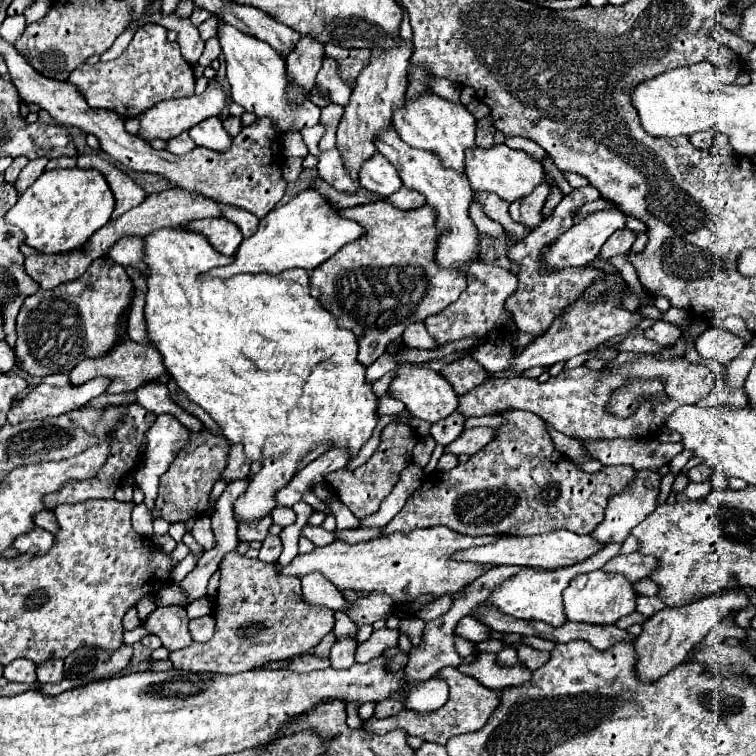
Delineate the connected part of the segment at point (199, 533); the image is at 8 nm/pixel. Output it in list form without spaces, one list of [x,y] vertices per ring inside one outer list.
[[[200,515],[200,519],[196,519],[194,527],[192,527],[192,537],[202,545],[202,549],[212,549],[216,547],[216,537],[210,529],[210,517],[208,515]]]

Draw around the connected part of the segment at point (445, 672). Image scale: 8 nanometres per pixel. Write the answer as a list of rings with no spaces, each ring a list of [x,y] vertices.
[[[444,667],[440,671],[440,675],[450,685],[450,699],[448,699],[448,703],[444,707],[440,707],[440,711],[432,711],[430,715],[416,715],[416,713],[404,709],[398,715],[388,717],[388,719],[374,719],[372,717],[372,719],[368,719],[364,723],[364,729],[372,731],[376,735],[384,735],[388,731],[402,729],[402,731],[406,731],[406,735],[422,737],[424,741],[438,743],[438,745],[446,745],[446,741],[450,737],[480,731],[484,727],[484,723],[488,721],[488,717],[492,715],[492,711],[500,705],[500,693],[498,691],[492,691],[492,689],[486,689],[474,677],[468,677],[468,675],[460,673],[456,667]]]

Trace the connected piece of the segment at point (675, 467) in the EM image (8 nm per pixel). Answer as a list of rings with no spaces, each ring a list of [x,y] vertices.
[[[682,451],[680,455],[676,455],[674,459],[672,459],[672,463],[670,463],[670,471],[674,473],[674,475],[678,475],[680,473],[680,469],[688,463],[688,459],[692,457],[692,451]]]

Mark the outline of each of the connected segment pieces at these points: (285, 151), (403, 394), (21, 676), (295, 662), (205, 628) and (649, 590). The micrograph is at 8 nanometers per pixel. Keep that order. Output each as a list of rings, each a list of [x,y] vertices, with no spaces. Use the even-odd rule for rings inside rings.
[[[290,131],[288,135],[282,135],[282,155],[284,157],[306,157],[308,155],[308,149],[300,133]]]
[[[410,363],[400,365],[398,367],[398,377],[392,381],[388,393],[394,399],[400,399],[410,409],[410,413],[414,417],[430,421],[430,423],[446,419],[458,407],[458,395],[452,391],[450,383],[440,373],[436,373],[432,369],[426,369],[424,363],[418,363],[418,365],[410,365]]]
[[[14,659],[4,667],[4,677],[14,683],[36,683],[36,665],[30,659]]]
[[[304,653],[294,657],[292,661],[288,661],[286,669],[292,669],[296,673],[308,673],[308,671],[316,671],[316,669],[326,669],[330,665],[330,659],[322,659],[314,653]]]
[[[204,615],[204,617],[192,619],[192,621],[190,621],[192,639],[194,639],[194,641],[202,641],[202,643],[208,641],[208,639],[212,639],[214,627],[216,627],[216,621],[214,621],[212,615]]]
[[[644,579],[644,581],[640,581],[640,583],[634,585],[634,591],[636,591],[638,595],[658,595],[660,587],[658,587],[658,583],[654,583],[652,579]]]

